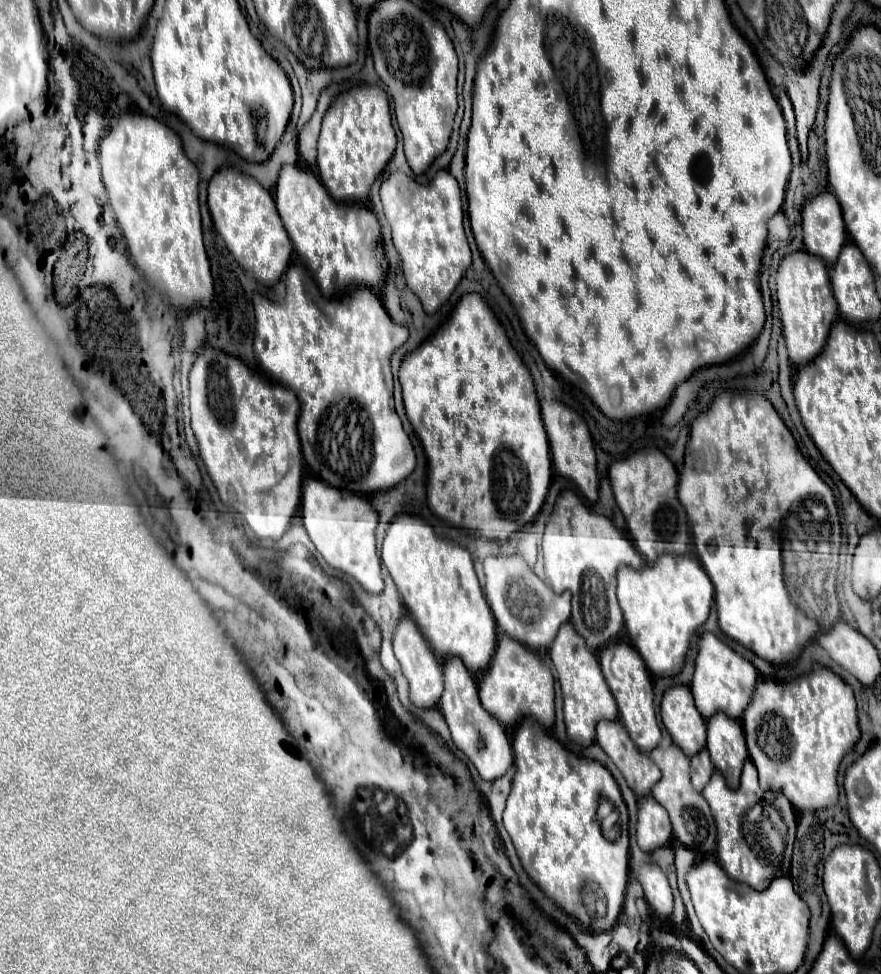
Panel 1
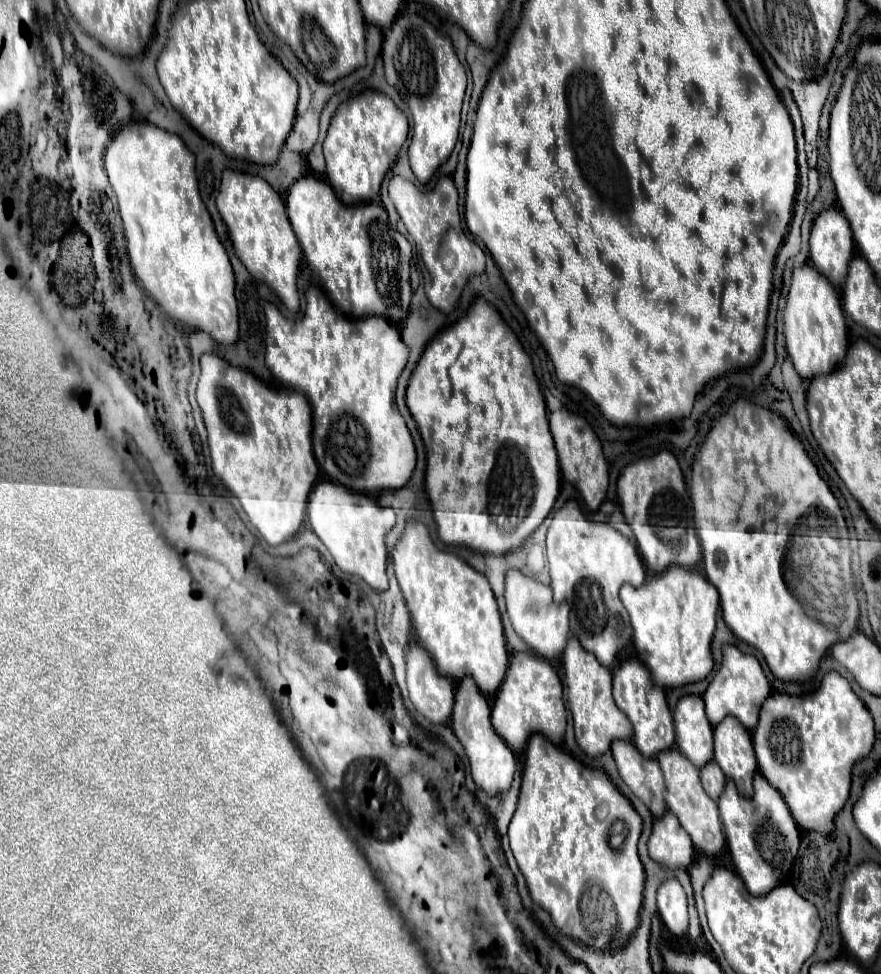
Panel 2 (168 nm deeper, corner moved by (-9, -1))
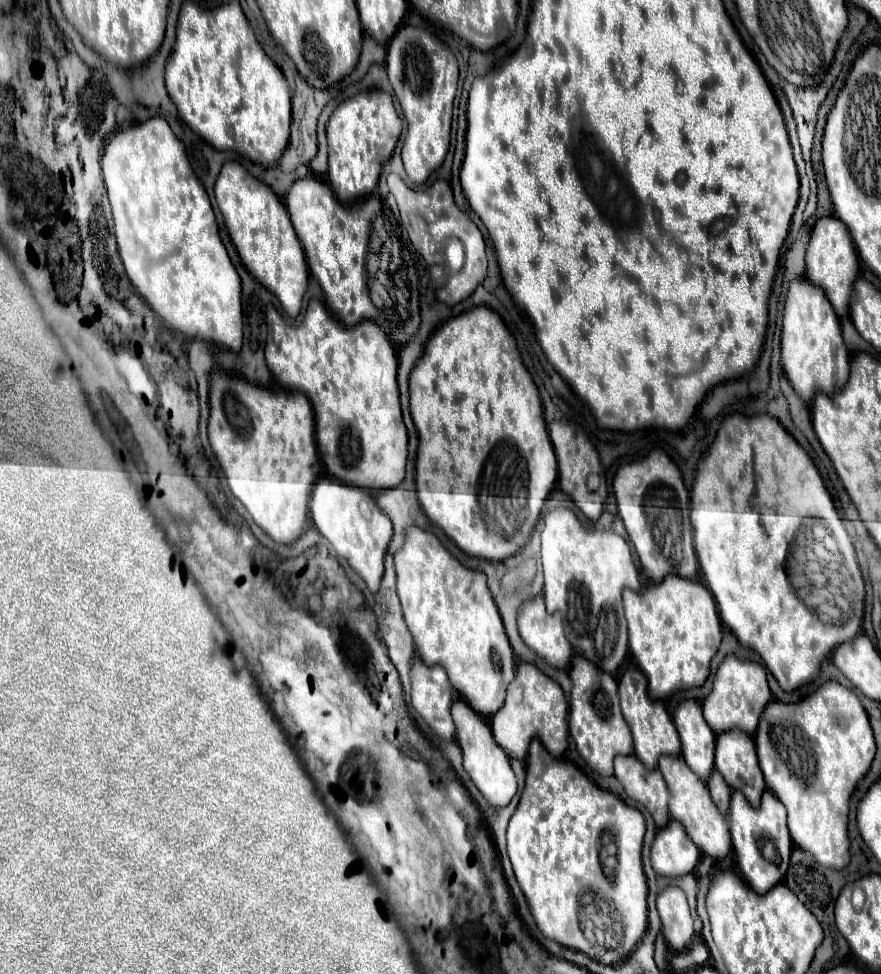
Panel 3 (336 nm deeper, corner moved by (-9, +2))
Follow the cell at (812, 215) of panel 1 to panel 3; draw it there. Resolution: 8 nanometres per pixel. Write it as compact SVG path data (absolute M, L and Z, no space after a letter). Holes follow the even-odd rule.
M833 215L819 219L813 227L811 241L809 241L809 247L807 247L807 279L825 289L825 293L827 293L831 305L835 307L837 315L847 313L851 285L853 285L857 273L859 273L857 251L853 247L851 235L847 233L847 227L843 225L843 221L839 221Z

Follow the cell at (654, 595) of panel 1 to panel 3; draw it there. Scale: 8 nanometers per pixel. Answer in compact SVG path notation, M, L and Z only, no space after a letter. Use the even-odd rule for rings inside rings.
M667 575L661 583L651 585L639 593L635 593L631 589L623 589L623 605L625 605L627 627L629 627L629 649L637 661L639 669L643 671L643 675L649 681L651 697L661 701L679 689L699 687L705 683L705 679L709 675L709 663L721 643L721 619L717 613L715 599L703 583L691 581L685 577Z

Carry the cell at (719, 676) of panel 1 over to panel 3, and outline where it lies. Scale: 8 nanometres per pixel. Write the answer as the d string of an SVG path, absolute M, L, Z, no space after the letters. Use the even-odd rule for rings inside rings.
M727 655L727 659L719 665L715 673L715 681L711 687L711 693L703 701L703 715L709 727L715 733L721 733L723 729L743 729L745 733L753 735L761 717L761 711L771 701L771 691L767 685L767 673L765 669L755 661L743 661L735 655Z

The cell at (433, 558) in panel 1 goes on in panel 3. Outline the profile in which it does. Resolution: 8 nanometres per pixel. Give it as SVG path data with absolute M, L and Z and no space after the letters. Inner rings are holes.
M409 527L405 531L405 543L395 553L397 571L397 593L405 613L405 623L413 635L419 657L427 665L441 665L455 691L479 713L489 715L501 709L505 701L507 685L515 677L515 655L503 629L497 605L487 587L487 575L483 571L471 571L463 567L433 535L419 527Z

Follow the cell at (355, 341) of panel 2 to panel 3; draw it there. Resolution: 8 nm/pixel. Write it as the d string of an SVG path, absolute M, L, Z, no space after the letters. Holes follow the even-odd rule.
M319 299L309 301L309 309L301 325L287 325L283 317L277 313L277 309L268 305L267 327L269 327L269 337L265 347L267 367L283 387L297 391L305 389L315 409L317 451L329 473L335 479L361 489L375 491L375 489L397 487L405 477L407 429L403 425L399 407L397 355L385 331L373 321L361 321L355 327L345 327L327 311L323 301Z

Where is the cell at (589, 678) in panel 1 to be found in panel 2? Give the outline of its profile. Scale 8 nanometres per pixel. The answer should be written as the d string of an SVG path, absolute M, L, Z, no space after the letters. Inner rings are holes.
M571 636L565 646L563 666L567 682L567 702L573 714L575 740L579 748L587 756L603 756L611 752L613 740L631 740L631 724L627 724L627 716L619 712L611 696L611 672L605 666L601 666L591 652L581 648L575 636Z

